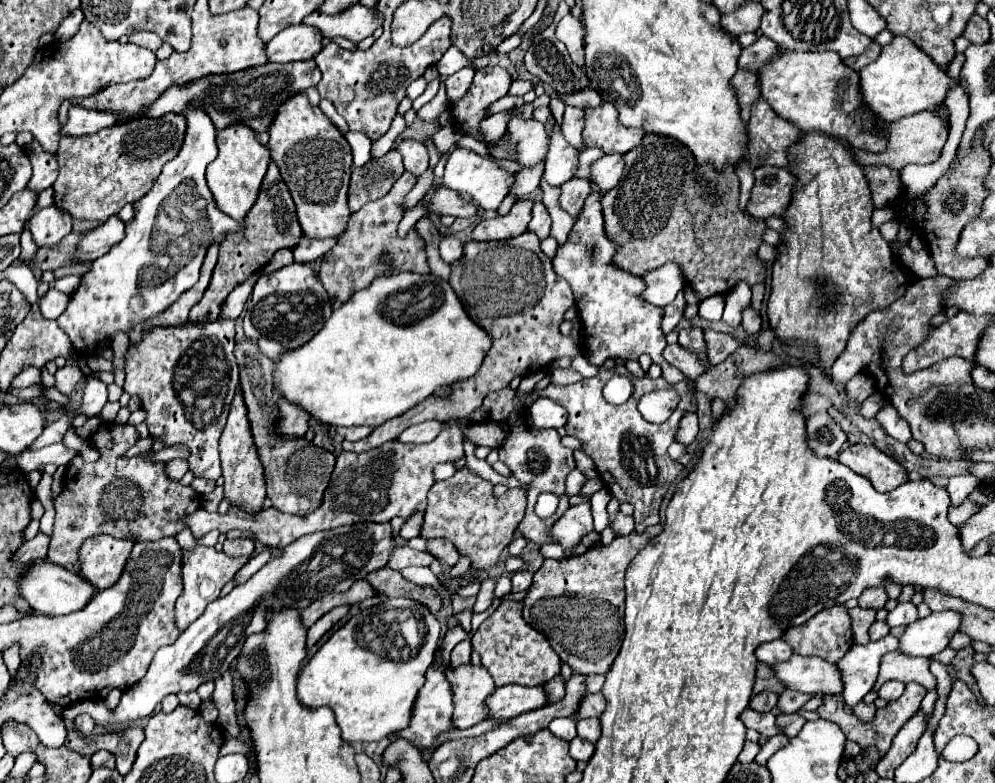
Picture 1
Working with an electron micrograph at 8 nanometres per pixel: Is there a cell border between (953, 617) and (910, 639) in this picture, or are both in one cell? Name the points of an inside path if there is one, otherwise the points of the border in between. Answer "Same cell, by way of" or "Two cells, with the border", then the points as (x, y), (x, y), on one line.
Same cell, by way of (941, 626)

